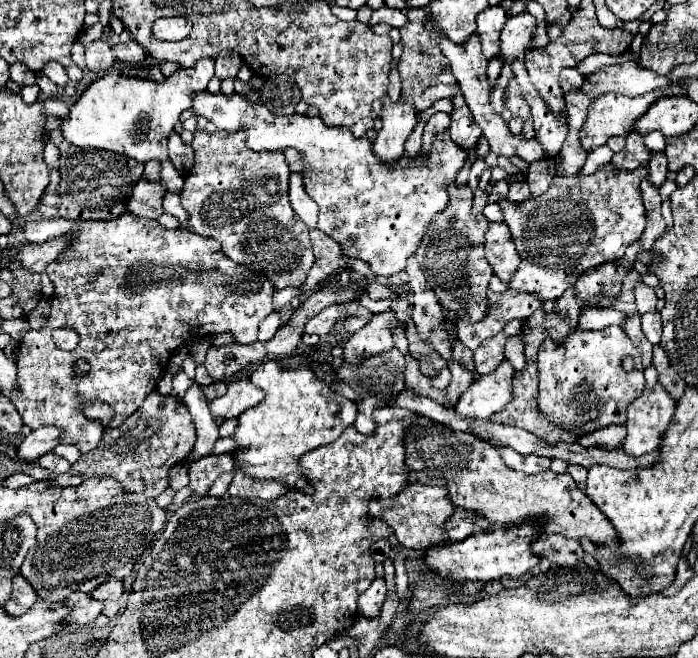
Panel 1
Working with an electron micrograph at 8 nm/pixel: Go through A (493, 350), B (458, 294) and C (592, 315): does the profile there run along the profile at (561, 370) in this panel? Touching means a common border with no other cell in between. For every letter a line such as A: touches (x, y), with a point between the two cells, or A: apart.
A: apart
B: apart
C: touches (599, 329)

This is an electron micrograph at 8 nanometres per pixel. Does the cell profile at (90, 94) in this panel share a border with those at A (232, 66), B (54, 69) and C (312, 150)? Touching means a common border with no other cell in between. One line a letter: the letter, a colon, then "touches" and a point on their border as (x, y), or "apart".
A: touches (214, 66)
B: apart
C: touches (194, 94)

